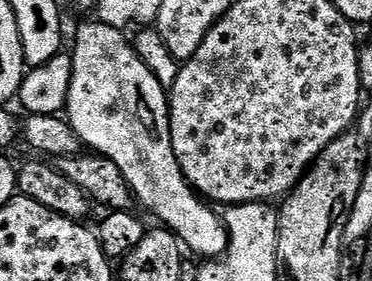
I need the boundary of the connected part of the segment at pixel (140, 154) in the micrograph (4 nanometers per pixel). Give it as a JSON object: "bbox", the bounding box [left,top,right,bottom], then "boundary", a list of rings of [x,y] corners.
{"bbox":[64,20,229,260],"boundary":[[[92,20],[93,22],[85,22],[77,30],[77,39],[73,42],[73,50],[71,49],[71,57],[73,60],[73,71],[71,72],[71,92],[67,96],[67,104],[64,113],[67,115],[67,121],[71,129],[77,133],[77,138],[82,147],[88,148],[94,154],[102,154],[107,160],[111,160],[115,164],[115,168],[119,168],[119,172],[123,172],[123,176],[127,180],[133,197],[142,206],[150,210],[155,217],[158,218],[160,225],[166,230],[173,231],[177,235],[177,239],[181,241],[182,247],[190,255],[196,256],[201,260],[216,260],[225,253],[229,247],[229,230],[226,228],[220,213],[216,214],[214,207],[208,201],[202,199],[201,195],[189,185],[189,181],[183,176],[183,172],[179,168],[179,160],[173,151],[171,144],[171,132],[169,131],[169,95],[166,87],[159,84],[157,77],[151,72],[151,68],[147,68],[147,64],[143,64],[143,60],[137,55],[133,49],[132,41],[127,37],[124,38],[122,31],[115,26],[108,26],[107,23],[100,20]]]}

